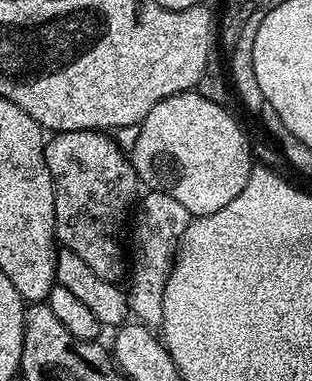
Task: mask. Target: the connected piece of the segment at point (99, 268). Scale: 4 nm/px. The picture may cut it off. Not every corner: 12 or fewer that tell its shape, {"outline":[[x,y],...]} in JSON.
{"outline":[[111,134],[44,144],[56,242],[98,277],[126,275],[138,180]]}

